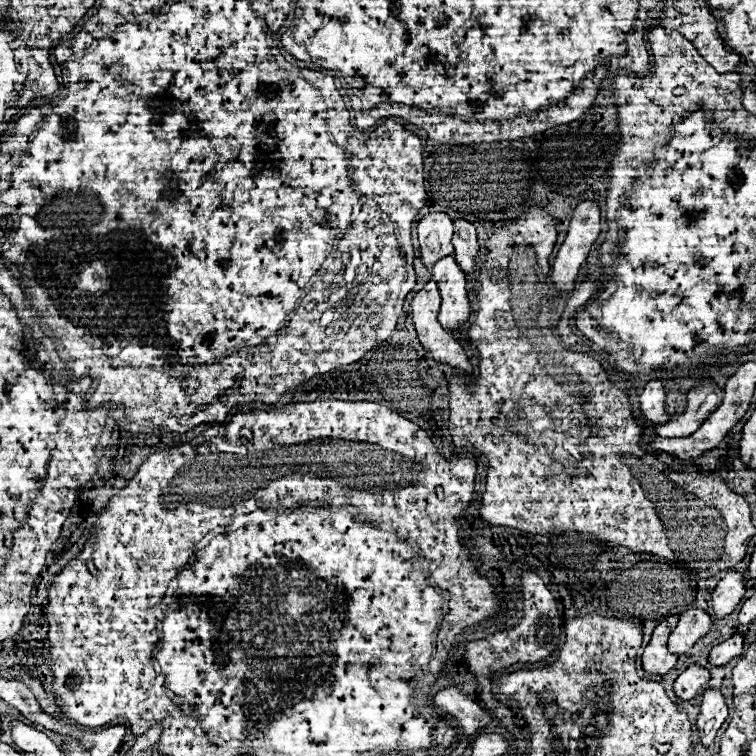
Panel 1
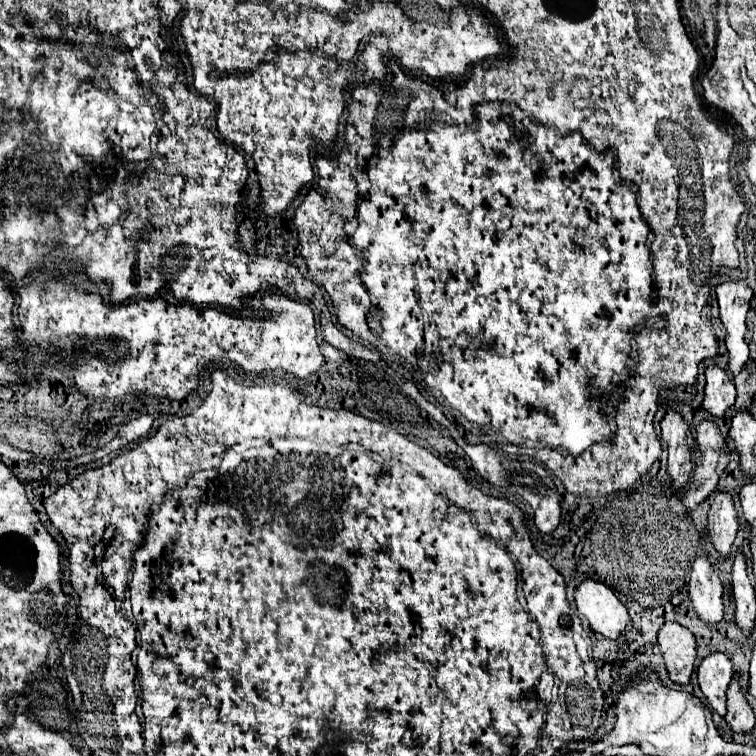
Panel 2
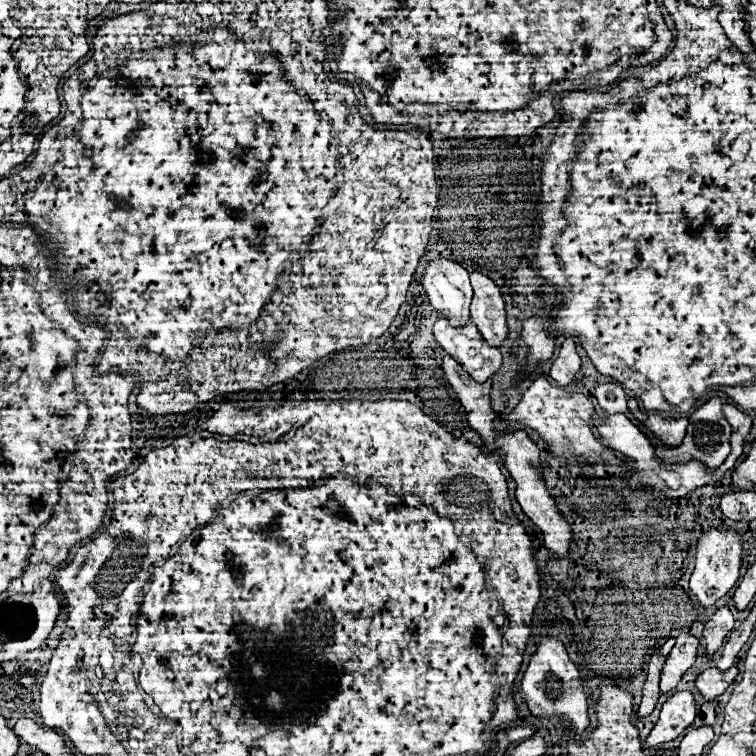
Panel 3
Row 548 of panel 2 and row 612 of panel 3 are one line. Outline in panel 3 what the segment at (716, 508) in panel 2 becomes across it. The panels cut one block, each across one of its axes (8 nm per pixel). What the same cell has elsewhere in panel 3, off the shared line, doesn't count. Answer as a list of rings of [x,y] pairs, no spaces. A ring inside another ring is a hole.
[[[720,608],[704,628],[706,654],[714,654],[734,630],[734,616],[728,608]]]

